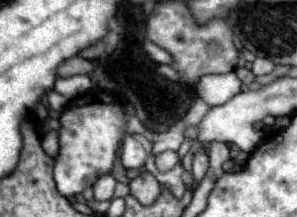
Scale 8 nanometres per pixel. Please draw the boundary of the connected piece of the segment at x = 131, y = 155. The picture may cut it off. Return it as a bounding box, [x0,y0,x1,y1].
[119,135,147,169]

